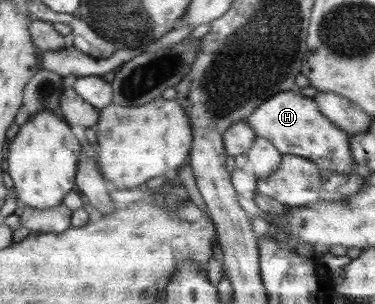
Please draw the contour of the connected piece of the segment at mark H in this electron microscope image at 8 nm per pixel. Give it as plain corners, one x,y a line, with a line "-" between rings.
294,90
280,92
270,97
244,120
256,136
266,138
281,154
306,157
320,168
340,174
352,173
357,164
350,153
349,134
326,119
313,98
303,96

